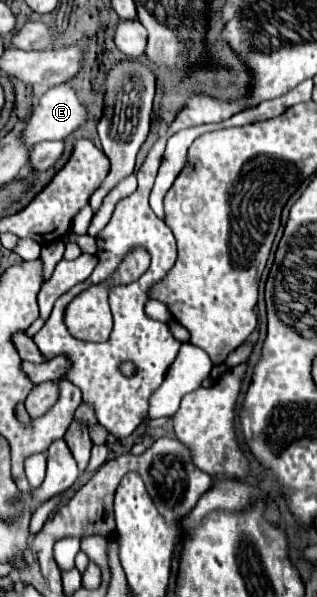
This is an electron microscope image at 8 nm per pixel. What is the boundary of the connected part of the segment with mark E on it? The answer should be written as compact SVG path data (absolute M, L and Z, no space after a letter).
M60 84L50 88L34 106L32 116L24 130L28 144L44 140L64 140L68 134L88 122L84 102L72 84Z

